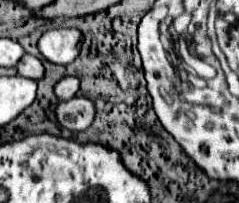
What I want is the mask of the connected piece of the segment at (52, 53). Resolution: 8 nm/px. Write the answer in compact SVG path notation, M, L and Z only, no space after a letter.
M52 29L38 39L40 55L44 57L44 61L54 65L72 63L80 53L80 45L82 35L78 33L78 29Z

